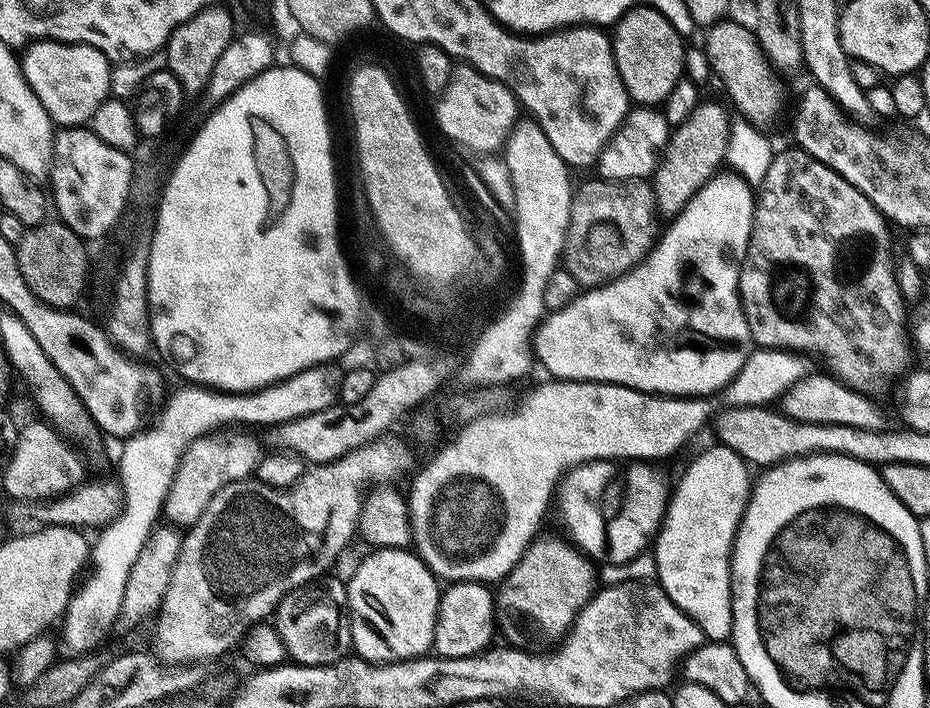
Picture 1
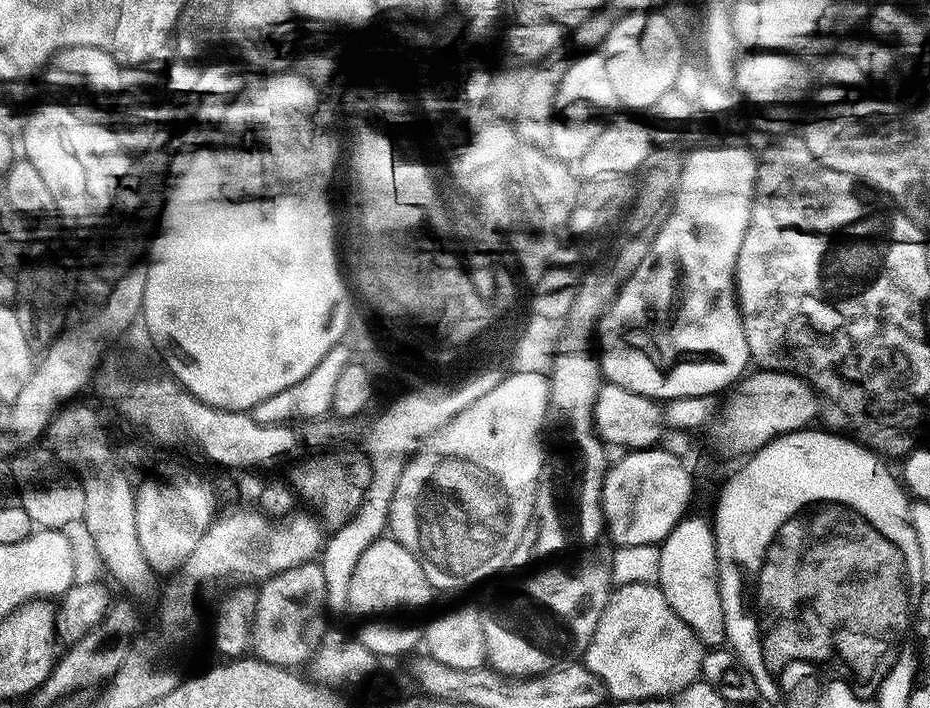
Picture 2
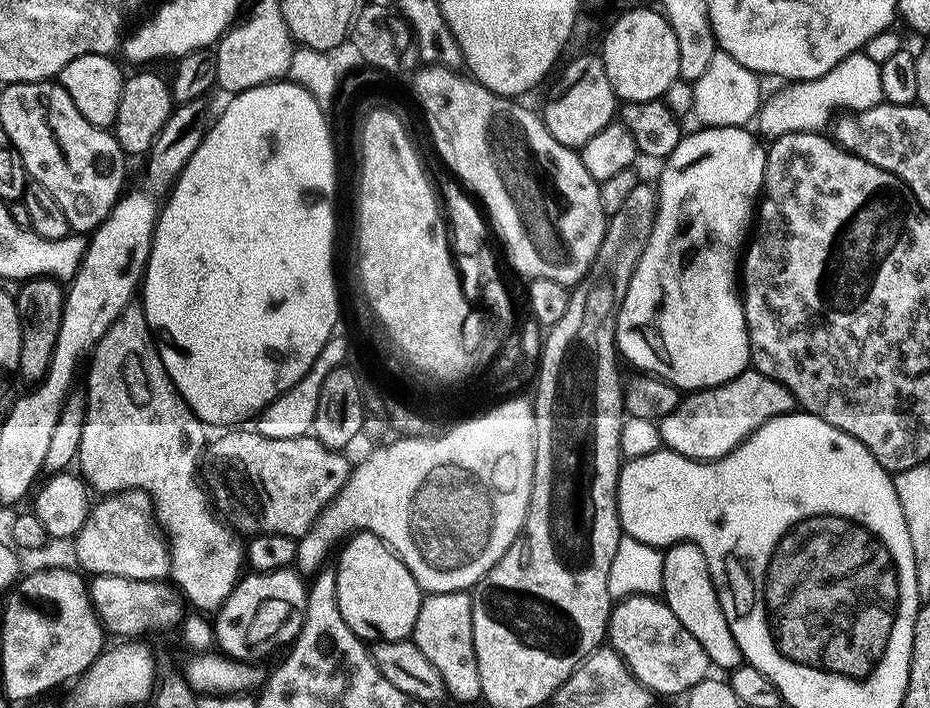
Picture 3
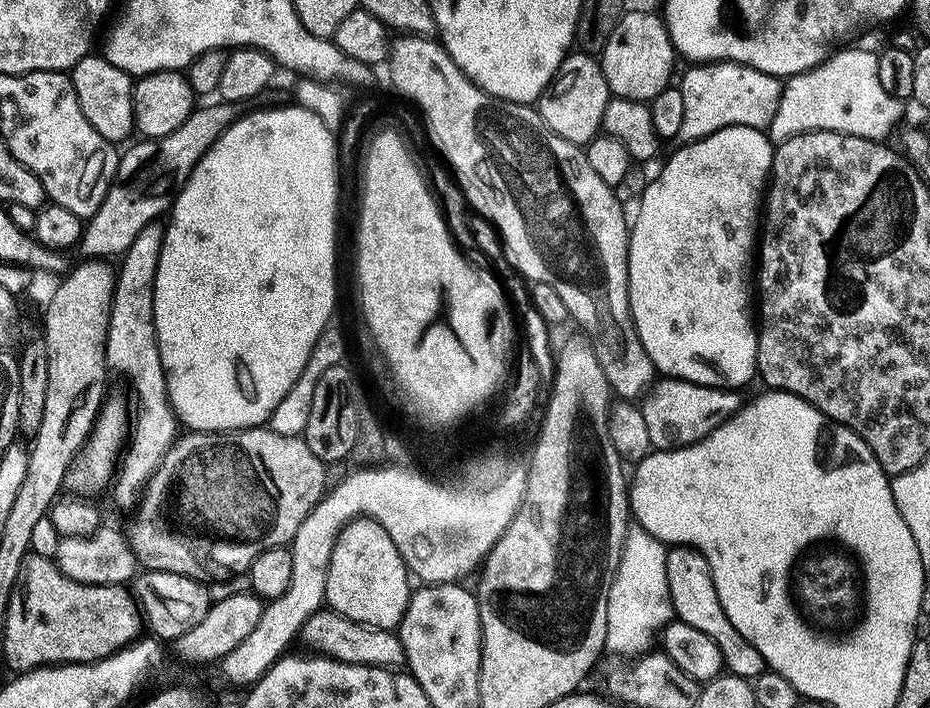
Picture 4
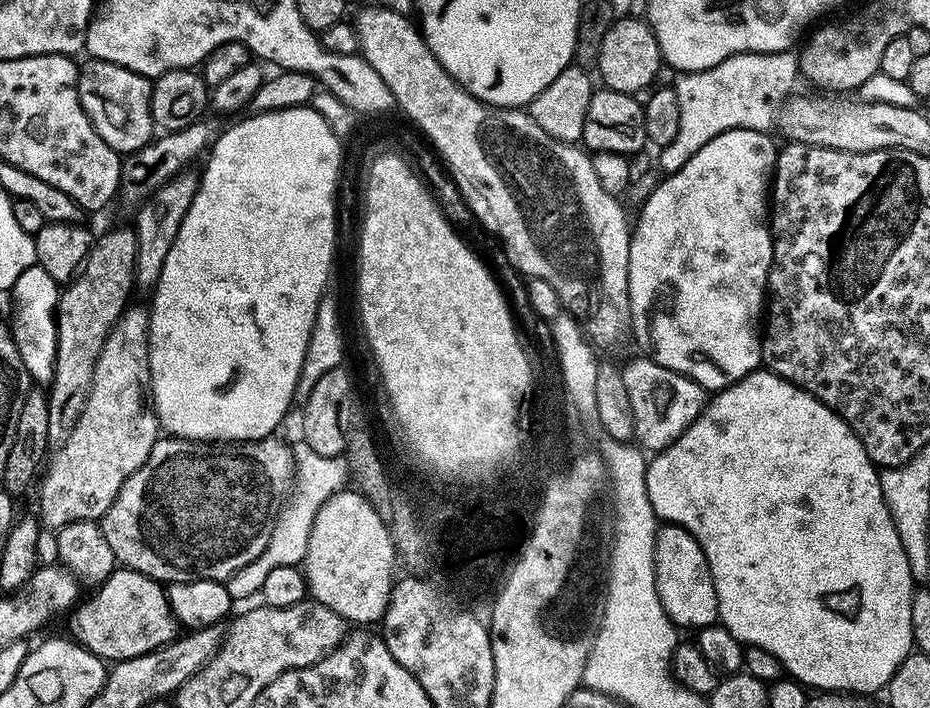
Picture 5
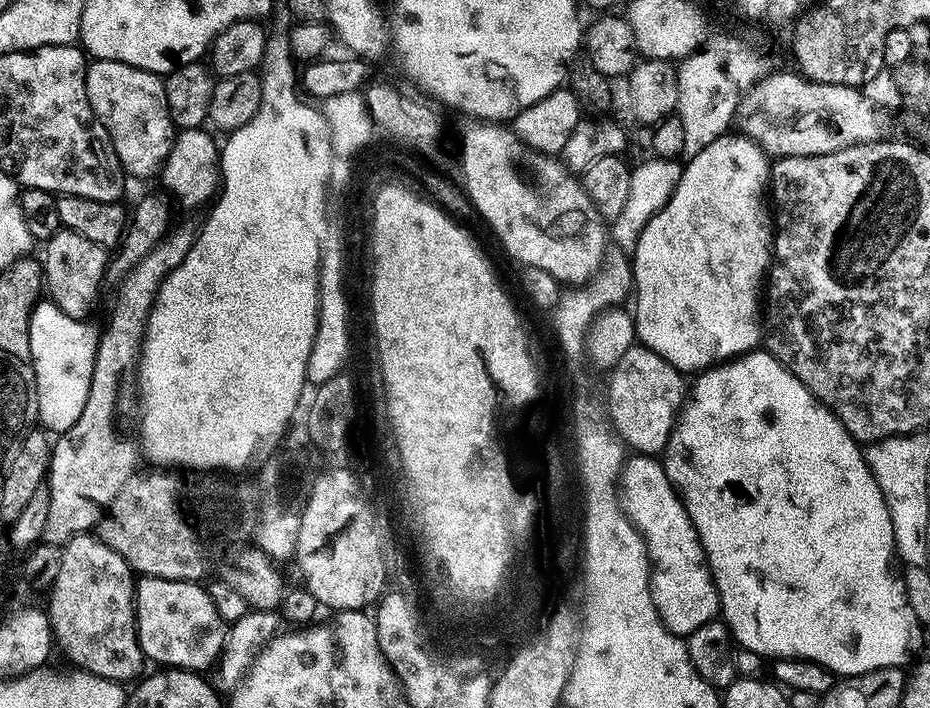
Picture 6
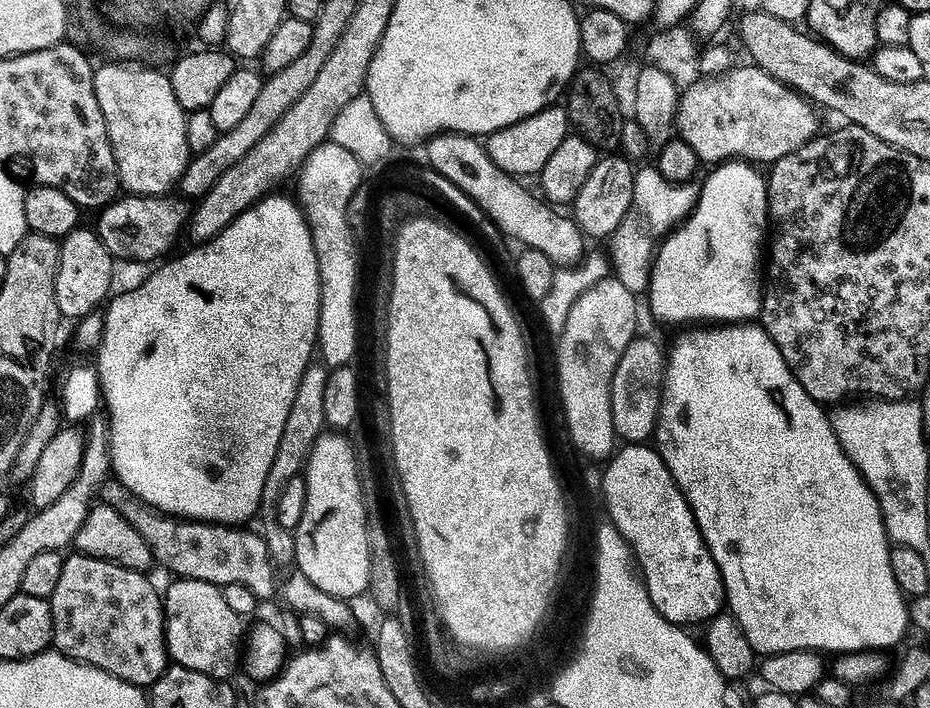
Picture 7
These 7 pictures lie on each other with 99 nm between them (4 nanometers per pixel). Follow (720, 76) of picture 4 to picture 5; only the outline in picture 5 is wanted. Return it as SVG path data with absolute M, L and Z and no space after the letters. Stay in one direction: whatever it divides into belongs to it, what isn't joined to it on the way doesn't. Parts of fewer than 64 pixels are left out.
M791 51L778 55L735 56L710 71L679 77L675 89L681 107L681 131L675 142L661 149L659 169L661 166L668 176L677 173L694 158L694 154L722 133L735 129L769 133L779 121L780 109L795 93L800 75L799 55Z

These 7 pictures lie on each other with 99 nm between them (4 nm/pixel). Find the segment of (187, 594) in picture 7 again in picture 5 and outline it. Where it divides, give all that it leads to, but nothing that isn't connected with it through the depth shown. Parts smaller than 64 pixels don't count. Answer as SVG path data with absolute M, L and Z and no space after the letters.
M117 570L112 579L99 589L99 592L100 594L94 600L84 606L82 604L75 613L77 616L72 620L73 633L71 632L71 635L101 660L119 662L142 658L146 654L157 652L160 648L172 644L181 635L182 625L172 612L165 585L157 580L151 580L137 572Z

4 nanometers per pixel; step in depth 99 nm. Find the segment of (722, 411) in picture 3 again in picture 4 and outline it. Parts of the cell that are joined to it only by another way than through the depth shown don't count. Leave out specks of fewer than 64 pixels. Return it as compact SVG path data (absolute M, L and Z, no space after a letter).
M671 378L657 379L642 400L651 447L660 454L677 452L679 448L689 448L706 439L711 432L718 430L718 426L722 426L740 411L740 396L739 391L727 388L707 388L701 384Z

